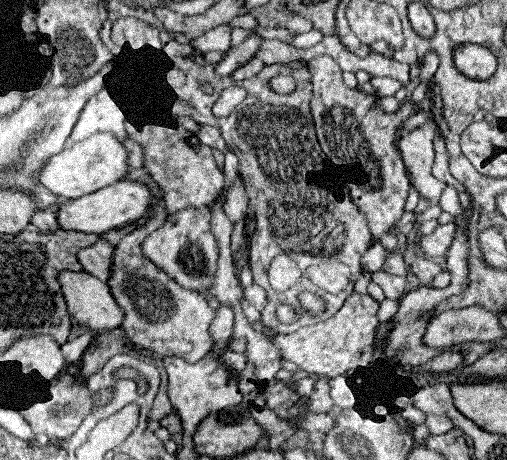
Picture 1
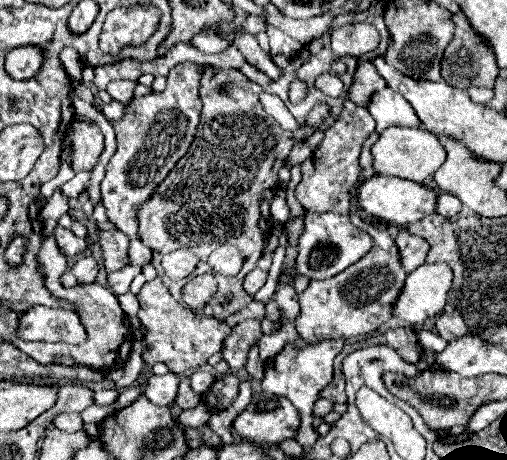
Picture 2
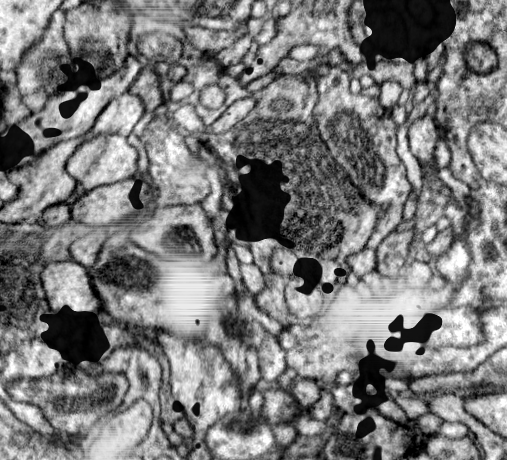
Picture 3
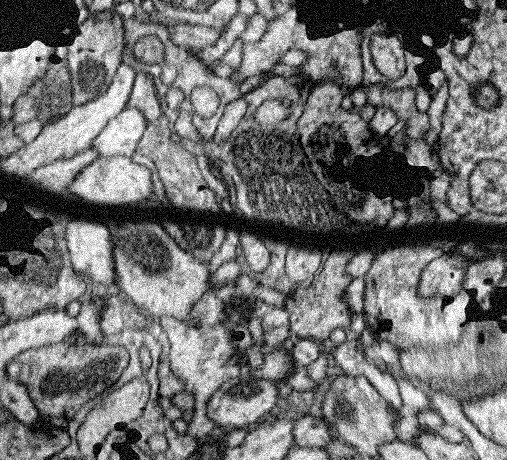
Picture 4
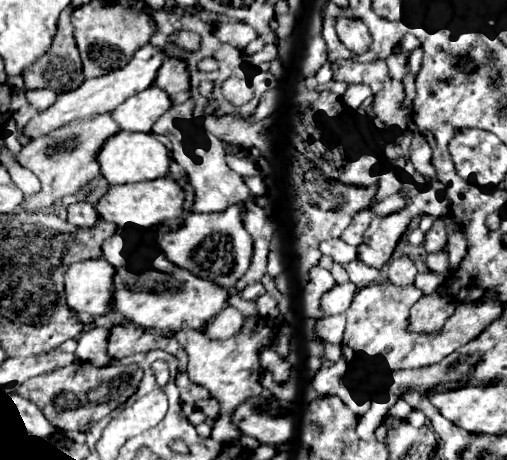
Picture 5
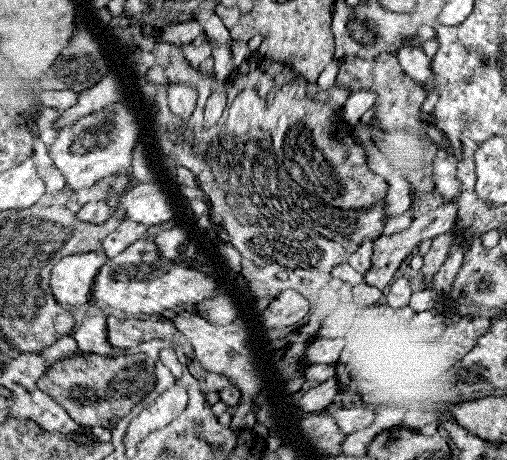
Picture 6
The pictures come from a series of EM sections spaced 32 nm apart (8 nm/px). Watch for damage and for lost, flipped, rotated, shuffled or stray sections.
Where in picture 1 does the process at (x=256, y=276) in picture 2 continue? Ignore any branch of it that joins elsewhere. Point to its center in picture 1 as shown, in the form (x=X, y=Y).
(x=254, y=295)

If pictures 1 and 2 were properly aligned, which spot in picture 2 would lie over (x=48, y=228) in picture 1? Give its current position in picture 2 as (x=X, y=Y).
(x=451, y=213)

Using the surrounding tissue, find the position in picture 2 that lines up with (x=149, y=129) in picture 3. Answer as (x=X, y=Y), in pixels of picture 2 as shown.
(x=357, y=124)

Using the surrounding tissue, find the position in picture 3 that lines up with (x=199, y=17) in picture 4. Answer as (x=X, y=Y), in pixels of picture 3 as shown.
(x=219, y=23)

